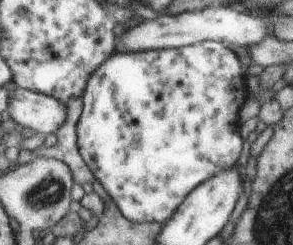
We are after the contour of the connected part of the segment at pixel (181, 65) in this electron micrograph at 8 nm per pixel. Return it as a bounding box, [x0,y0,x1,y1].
[76,40,248,223]

